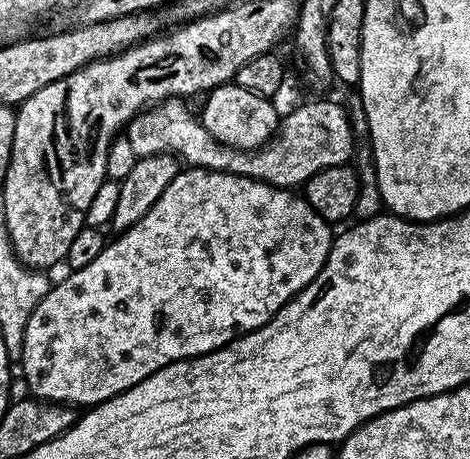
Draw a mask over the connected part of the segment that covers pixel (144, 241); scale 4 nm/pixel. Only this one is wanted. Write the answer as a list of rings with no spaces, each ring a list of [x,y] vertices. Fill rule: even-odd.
[[[190,166],[178,170],[176,177],[171,181],[171,185],[167,185],[167,189],[163,189],[163,194],[159,196],[159,201],[155,201],[155,205],[151,205],[151,209],[147,209],[147,213],[138,223],[131,225],[131,229],[120,232],[116,237],[113,237],[117,239],[110,238],[106,242],[103,253],[99,253],[99,257],[95,257],[95,261],[91,261],[91,265],[83,265],[83,269],[78,271],[69,271],[62,283],[54,282],[50,286],[47,297],[43,297],[43,301],[39,301],[39,305],[35,305],[35,313],[31,313],[31,321],[27,321],[27,329],[23,337],[23,357],[19,364],[19,370],[25,374],[25,383],[29,386],[28,394],[38,399],[43,399],[47,403],[63,403],[66,405],[76,405],[78,408],[81,406],[81,409],[88,409],[96,404],[106,403],[111,397],[123,394],[127,389],[139,385],[139,381],[143,381],[151,373],[155,373],[175,361],[194,359],[196,355],[210,355],[212,351],[219,350],[223,345],[227,345],[231,340],[237,338],[238,335],[246,335],[248,331],[258,331],[264,323],[271,321],[271,317],[275,317],[275,313],[281,306],[294,299],[321,272],[321,266],[325,264],[325,258],[329,256],[329,246],[335,238],[334,232],[331,233],[329,231],[332,231],[330,224],[326,223],[323,217],[319,217],[319,213],[315,213],[315,209],[311,209],[311,205],[304,197],[294,193],[292,190],[284,187],[272,187],[270,183],[260,183],[257,179],[248,179],[246,175],[232,175],[226,171],[208,171],[202,167]]]

